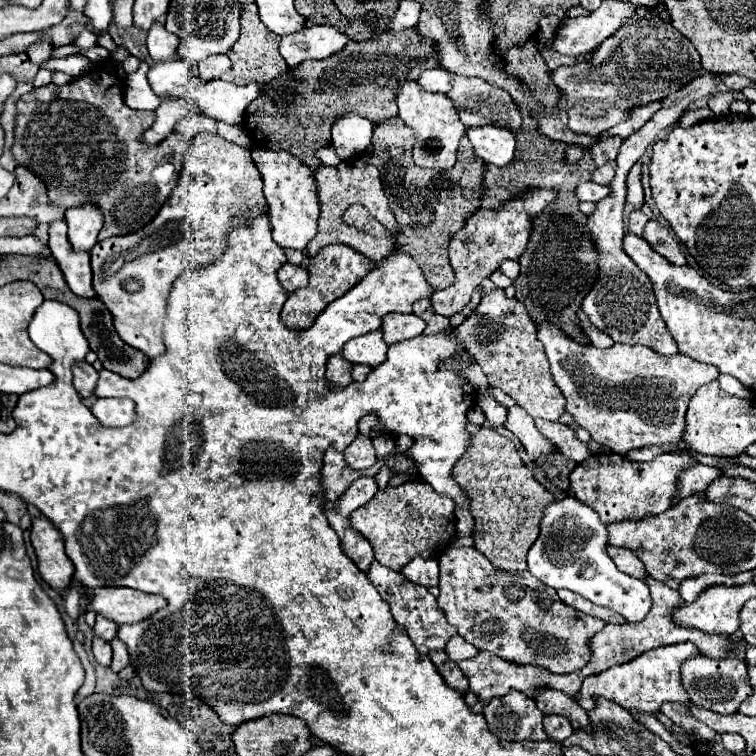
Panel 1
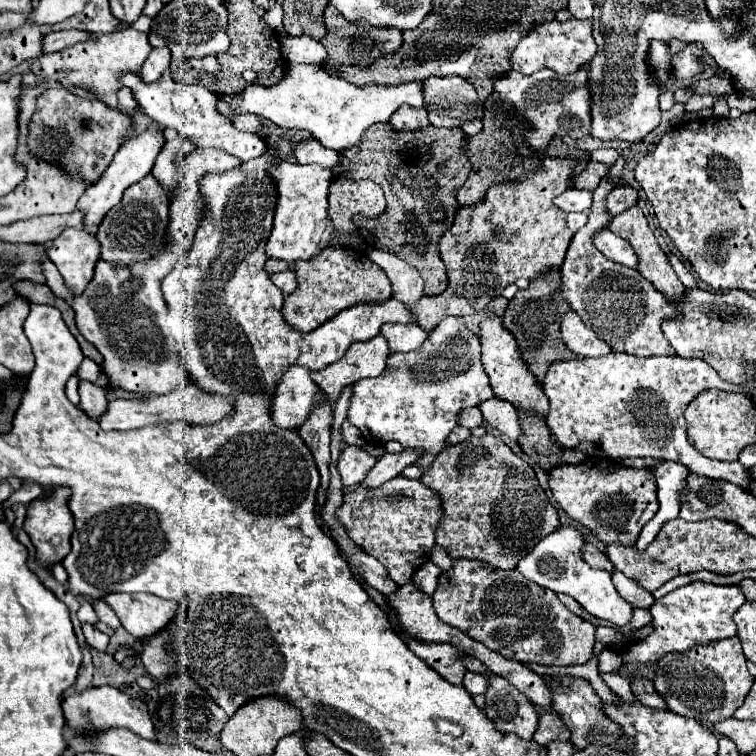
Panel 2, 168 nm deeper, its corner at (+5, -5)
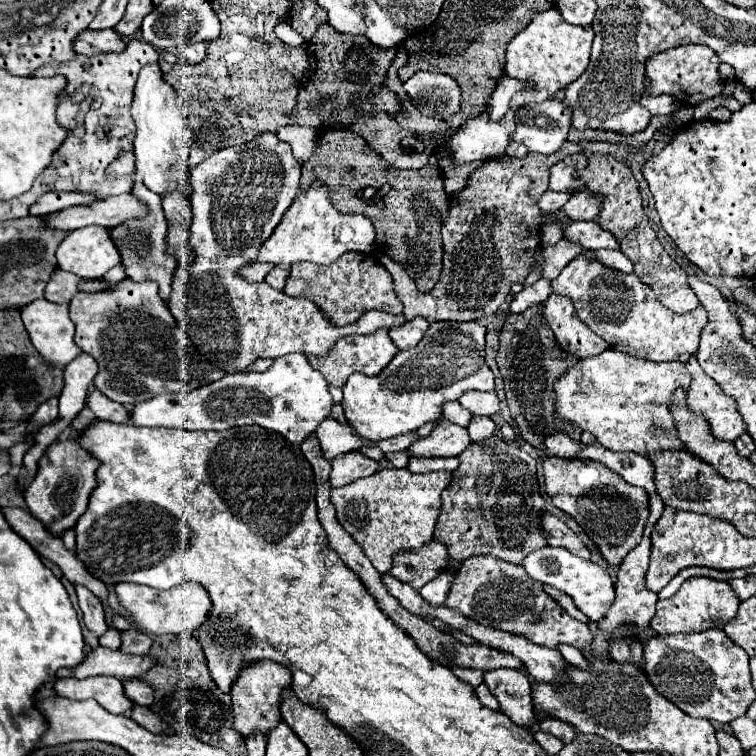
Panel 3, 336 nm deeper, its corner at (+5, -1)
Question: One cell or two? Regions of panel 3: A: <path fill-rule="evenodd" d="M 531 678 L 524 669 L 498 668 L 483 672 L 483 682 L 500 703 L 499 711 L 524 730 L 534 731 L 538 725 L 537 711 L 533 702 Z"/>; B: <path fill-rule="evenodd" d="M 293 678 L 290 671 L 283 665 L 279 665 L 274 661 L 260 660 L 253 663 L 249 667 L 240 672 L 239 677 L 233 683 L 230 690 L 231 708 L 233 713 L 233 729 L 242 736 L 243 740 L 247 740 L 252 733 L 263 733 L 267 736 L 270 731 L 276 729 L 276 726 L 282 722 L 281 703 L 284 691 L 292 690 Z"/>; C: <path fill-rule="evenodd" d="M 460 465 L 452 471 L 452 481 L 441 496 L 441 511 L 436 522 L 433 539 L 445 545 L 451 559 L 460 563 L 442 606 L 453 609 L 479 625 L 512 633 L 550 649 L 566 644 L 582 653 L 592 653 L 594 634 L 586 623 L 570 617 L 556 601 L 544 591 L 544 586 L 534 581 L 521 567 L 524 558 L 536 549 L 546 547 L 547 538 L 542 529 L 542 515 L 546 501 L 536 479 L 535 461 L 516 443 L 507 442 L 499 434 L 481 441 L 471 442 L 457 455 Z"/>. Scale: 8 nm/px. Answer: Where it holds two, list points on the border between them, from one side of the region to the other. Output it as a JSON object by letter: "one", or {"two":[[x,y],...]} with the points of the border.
{"A":"one","B":"one","C":{"two":[[460,563],[472,555],[491,554],[506,562],[520,565]]}}

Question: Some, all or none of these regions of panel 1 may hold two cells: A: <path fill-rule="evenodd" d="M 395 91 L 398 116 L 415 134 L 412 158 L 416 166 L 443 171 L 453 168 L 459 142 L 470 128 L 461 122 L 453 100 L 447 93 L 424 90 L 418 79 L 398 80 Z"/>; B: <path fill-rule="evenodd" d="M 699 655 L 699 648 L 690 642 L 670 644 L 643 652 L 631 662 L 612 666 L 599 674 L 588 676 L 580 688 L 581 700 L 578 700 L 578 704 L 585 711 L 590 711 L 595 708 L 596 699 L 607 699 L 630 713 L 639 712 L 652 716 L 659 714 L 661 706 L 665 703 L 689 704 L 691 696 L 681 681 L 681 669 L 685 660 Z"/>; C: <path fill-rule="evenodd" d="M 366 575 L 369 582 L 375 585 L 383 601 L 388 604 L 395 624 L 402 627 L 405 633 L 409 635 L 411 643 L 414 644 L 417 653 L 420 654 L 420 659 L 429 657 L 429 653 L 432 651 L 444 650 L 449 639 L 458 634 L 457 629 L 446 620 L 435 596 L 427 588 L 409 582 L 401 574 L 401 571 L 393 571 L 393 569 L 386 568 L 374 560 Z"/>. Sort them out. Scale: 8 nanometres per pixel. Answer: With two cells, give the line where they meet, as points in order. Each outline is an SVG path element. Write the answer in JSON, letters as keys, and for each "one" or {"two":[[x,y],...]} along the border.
{"A":"one","B":"one","C":"one"}

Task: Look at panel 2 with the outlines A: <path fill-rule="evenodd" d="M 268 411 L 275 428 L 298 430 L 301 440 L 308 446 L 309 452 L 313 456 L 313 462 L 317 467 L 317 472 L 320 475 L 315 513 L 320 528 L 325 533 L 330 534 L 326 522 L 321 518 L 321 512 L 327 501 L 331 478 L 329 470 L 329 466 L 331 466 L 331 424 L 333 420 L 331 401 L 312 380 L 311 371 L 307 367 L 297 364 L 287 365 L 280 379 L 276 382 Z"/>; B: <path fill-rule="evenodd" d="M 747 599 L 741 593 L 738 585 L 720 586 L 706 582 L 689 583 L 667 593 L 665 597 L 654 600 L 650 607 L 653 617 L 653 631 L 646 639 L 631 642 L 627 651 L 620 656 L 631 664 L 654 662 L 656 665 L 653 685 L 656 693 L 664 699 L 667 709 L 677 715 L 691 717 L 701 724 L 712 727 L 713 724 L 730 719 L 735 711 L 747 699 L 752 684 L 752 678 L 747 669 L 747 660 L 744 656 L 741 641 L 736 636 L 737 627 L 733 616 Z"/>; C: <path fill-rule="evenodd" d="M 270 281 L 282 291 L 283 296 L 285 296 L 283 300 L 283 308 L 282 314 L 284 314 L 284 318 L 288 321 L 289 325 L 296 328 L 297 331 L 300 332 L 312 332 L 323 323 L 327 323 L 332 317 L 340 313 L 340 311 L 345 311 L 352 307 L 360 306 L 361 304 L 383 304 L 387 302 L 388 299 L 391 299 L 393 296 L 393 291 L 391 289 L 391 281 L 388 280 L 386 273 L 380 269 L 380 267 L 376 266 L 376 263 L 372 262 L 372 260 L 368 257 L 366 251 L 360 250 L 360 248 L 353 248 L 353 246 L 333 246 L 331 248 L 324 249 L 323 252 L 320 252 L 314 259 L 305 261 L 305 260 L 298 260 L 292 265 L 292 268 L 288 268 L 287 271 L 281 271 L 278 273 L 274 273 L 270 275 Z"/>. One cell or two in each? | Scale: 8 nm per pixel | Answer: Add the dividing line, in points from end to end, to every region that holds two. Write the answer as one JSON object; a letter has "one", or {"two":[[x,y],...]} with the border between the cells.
{"A":{"two":[[324,394],[322,405],[298,429]]},"B":{"two":[[735,636],[732,635],[707,643],[692,645],[683,651],[667,652],[654,662]]},"C":{"two":[[292,268],[296,285],[295,289],[285,296]]}}

